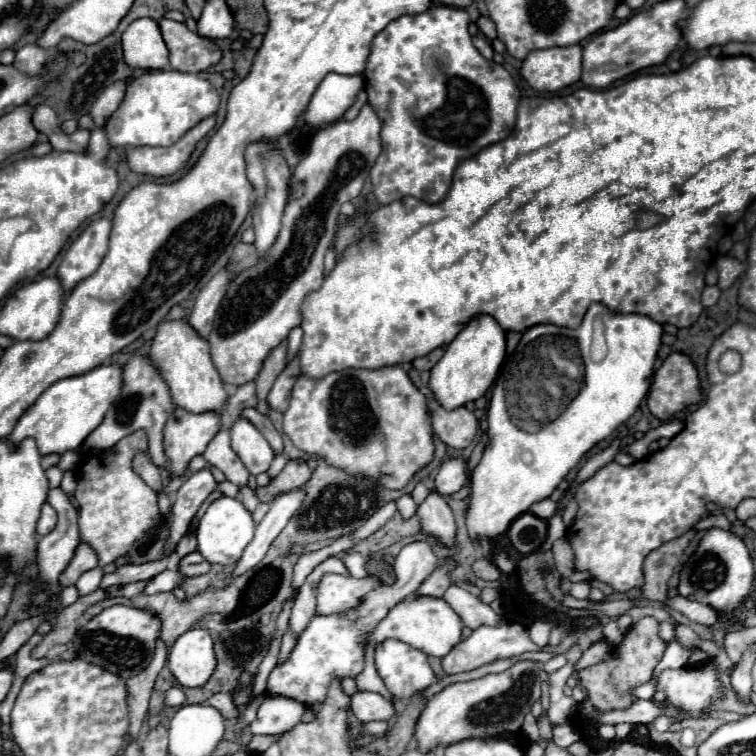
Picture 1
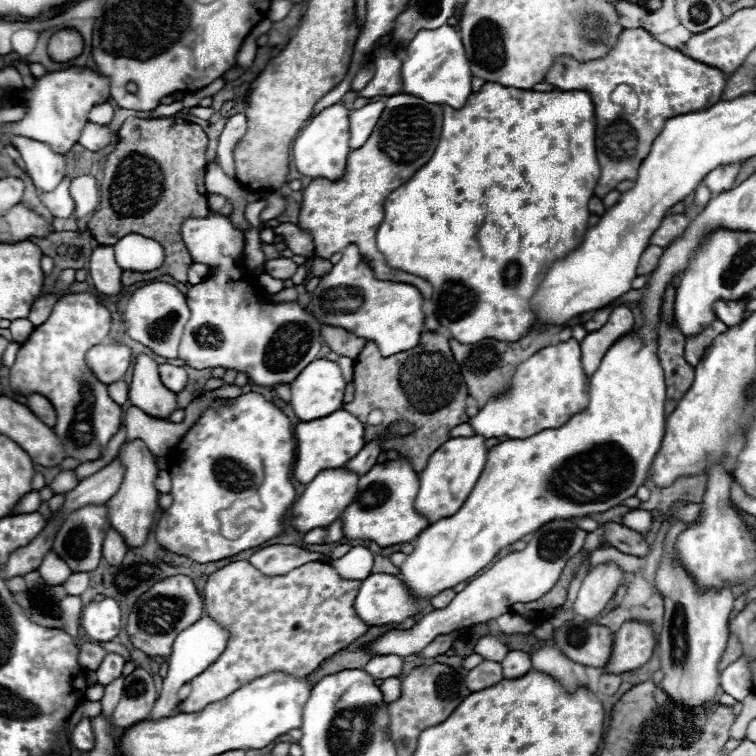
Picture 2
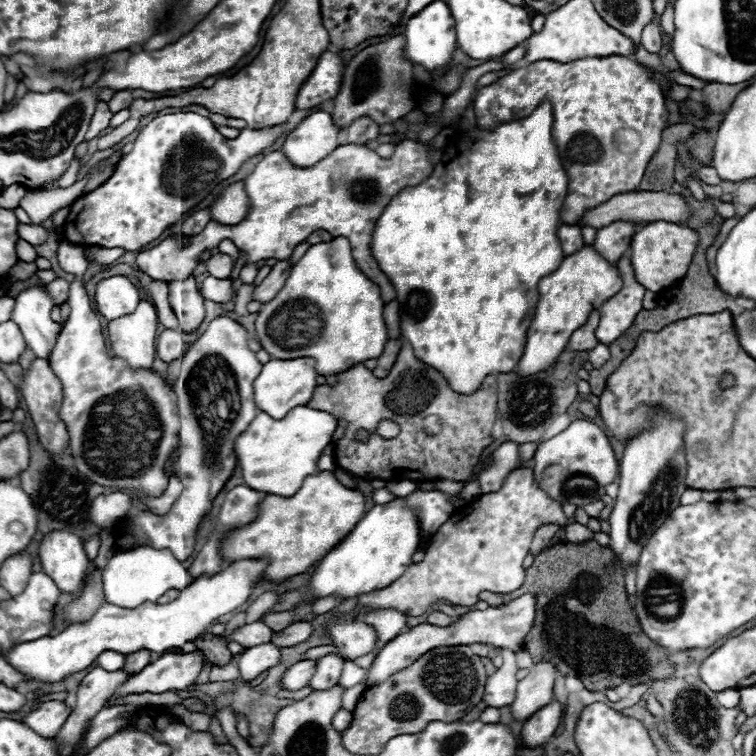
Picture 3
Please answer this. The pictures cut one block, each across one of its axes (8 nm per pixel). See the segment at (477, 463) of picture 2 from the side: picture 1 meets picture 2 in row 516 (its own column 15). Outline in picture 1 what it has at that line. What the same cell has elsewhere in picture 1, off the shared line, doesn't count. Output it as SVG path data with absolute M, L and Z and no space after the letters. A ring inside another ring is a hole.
M114 362L100 364L80 376L58 380L48 390L44 390L44 394L30 410L24 412L14 432L10 434L10 440L18 444L26 436L32 436L36 438L40 454L64 454L68 450L76 450L84 442L84 438L104 420L104 414L108 412L112 402L118 398L118 394L122 394L122 386L122 366Z

